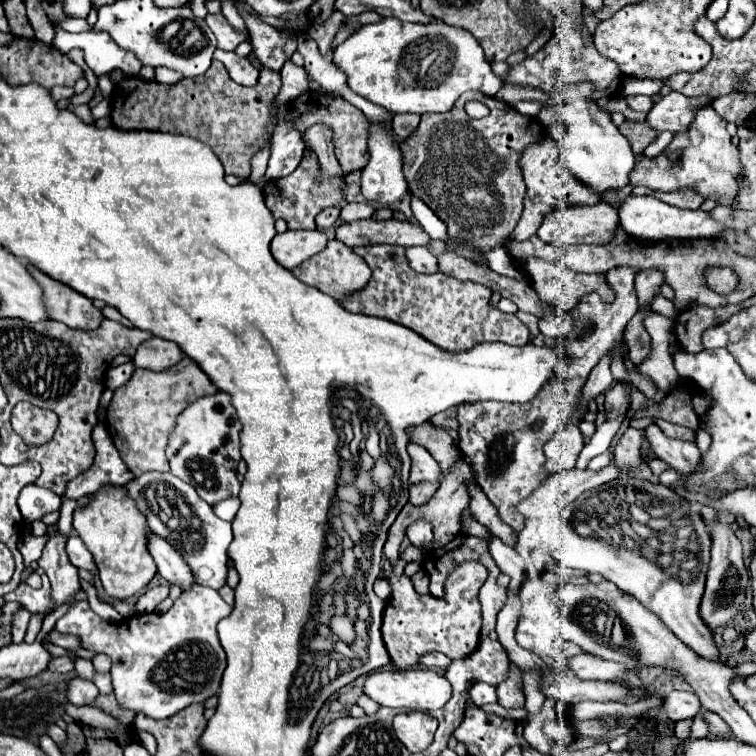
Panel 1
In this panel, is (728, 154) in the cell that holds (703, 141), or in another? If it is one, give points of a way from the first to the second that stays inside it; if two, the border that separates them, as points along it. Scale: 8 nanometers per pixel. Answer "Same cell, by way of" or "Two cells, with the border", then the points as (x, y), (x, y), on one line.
Same cell, by way of (716, 151)

